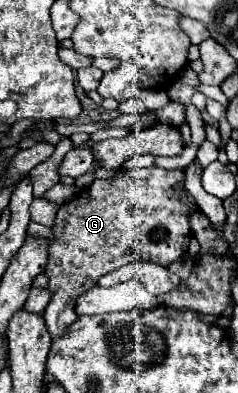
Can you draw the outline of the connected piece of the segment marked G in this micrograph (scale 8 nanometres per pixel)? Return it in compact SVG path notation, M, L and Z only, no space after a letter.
M150 166L144 170L126 170L124 176L94 180L90 188L82 190L74 200L58 208L52 226L54 238L48 240L48 264L44 268L44 274L50 278L48 288L52 292L52 300L44 312L44 320L52 338L62 336L68 324L76 320L74 312L76 298L82 296L86 290L94 288L98 284L96 280L102 278L104 274L130 262L156 262L168 266L170 262L186 254L190 242L190 224L188 224L190 208L188 204L182 204L182 200L174 194L174 186L182 180L184 180L182 170L164 170L158 166Z

